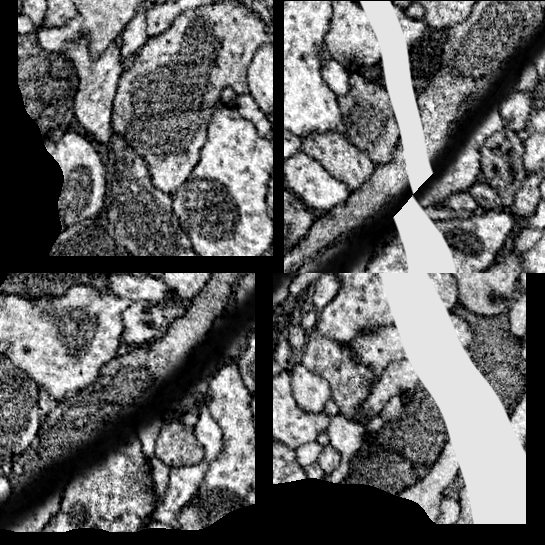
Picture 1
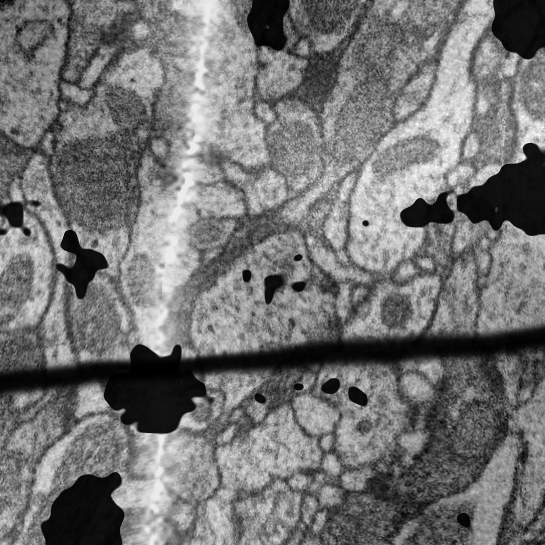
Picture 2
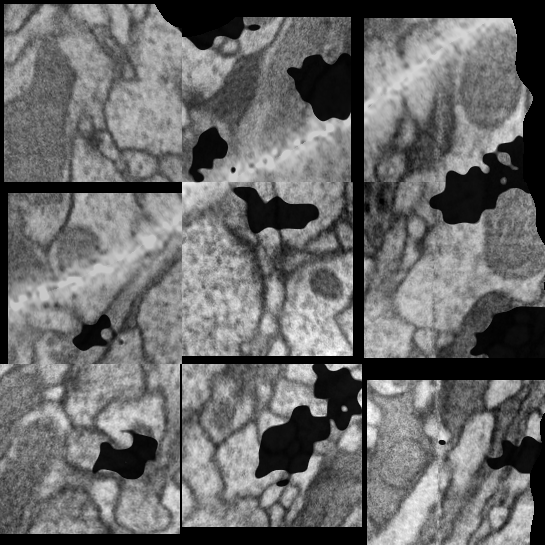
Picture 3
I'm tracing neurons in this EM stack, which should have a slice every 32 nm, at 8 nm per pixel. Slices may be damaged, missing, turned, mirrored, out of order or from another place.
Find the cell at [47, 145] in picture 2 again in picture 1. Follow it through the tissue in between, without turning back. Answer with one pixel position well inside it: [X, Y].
[135, 36]

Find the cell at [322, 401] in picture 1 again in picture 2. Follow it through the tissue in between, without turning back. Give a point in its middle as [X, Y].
[314, 416]

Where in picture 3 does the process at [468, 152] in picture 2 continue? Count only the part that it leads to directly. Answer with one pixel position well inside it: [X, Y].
[408, 134]

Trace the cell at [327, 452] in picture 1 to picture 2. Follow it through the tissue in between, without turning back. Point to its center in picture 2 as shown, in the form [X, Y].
[330, 497]

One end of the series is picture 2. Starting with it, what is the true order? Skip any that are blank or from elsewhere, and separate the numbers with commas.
2, 3, 1

